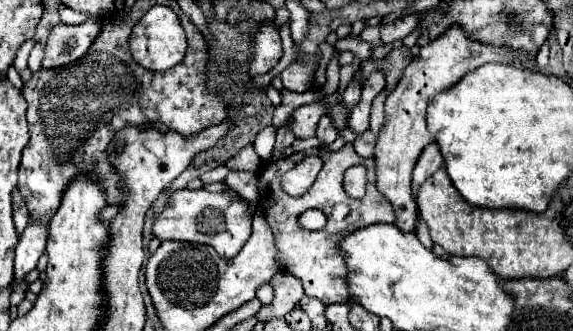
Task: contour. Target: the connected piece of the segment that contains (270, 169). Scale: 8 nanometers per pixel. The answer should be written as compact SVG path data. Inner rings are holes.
M344 144L340 150L332 152L332 150L314 150L316 156L322 158L324 166L314 182L314 186L304 194L304 196L288 196L286 192L282 192L280 188L280 178L284 172L288 172L290 168L294 168L294 164L298 164L306 152L296 152L288 158L280 158L276 162L266 162L258 172L258 194L262 198L262 210L264 210L264 218L274 234L274 242L278 248L278 264L282 270L290 272L292 276L296 276L302 286L306 296L318 298L324 304L334 304L334 302L344 302L346 300L346 266L344 266L344 258L338 250L338 242L352 234L354 230L362 228L362 226L370 226L370 224L378 224L378 222L394 222L394 208L390 206L390 202L376 190L376 176L374 176L374 160L372 158L360 158L354 152L352 144ZM362 164L366 166L366 196L360 200L350 198L344 192L344 172L350 166ZM316 208L322 210L326 214L326 226L322 230L306 230L298 224L298 218L302 212Z

